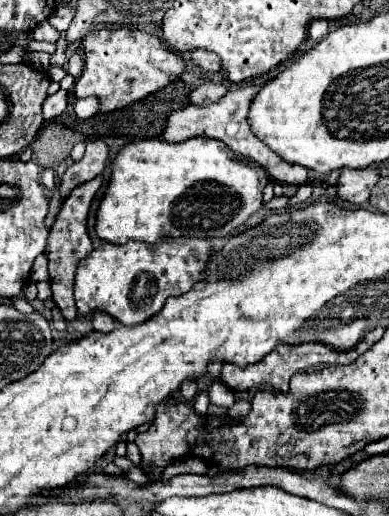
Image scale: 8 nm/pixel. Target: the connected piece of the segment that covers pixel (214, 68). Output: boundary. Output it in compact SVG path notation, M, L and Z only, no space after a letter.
M202 48L192 50L192 62L204 72L218 72L220 70L220 58L214 52L208 52Z

